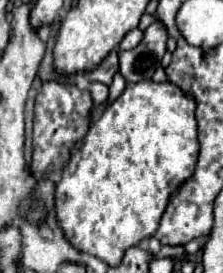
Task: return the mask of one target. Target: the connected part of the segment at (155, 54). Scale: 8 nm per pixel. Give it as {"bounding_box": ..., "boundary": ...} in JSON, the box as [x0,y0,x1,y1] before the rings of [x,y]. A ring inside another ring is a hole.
{"bounding_box":[119,22,167,84],"boundary":[[[155,22],[145,30],[145,38],[139,42],[137,48],[129,52],[119,52],[121,60],[119,72],[129,84],[151,80],[165,50],[167,50],[167,30],[163,28],[161,22]]]}

